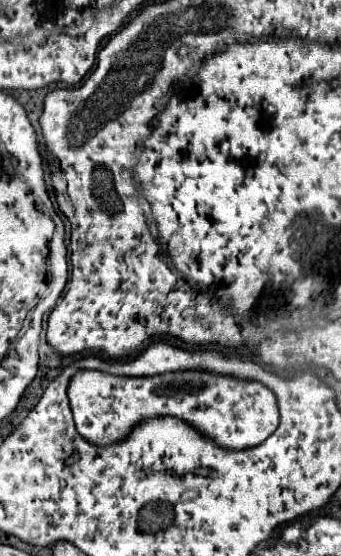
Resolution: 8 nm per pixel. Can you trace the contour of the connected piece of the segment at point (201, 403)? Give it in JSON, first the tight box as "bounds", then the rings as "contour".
{"bounds":[67,369,279,449],"contour":[[[83,369],[71,377],[67,387],[67,397],[69,397],[69,405],[73,411],[79,435],[83,435],[87,441],[95,445],[111,445],[113,441],[121,441],[133,429],[133,425],[137,425],[147,417],[157,417],[157,415],[179,417],[191,423],[203,435],[209,435],[217,445],[225,449],[255,447],[263,443],[279,425],[277,397],[269,387],[265,387],[259,381],[247,381],[233,375],[211,373],[207,369],[171,371],[155,377],[121,377],[121,375],[103,373],[97,369]]]}

